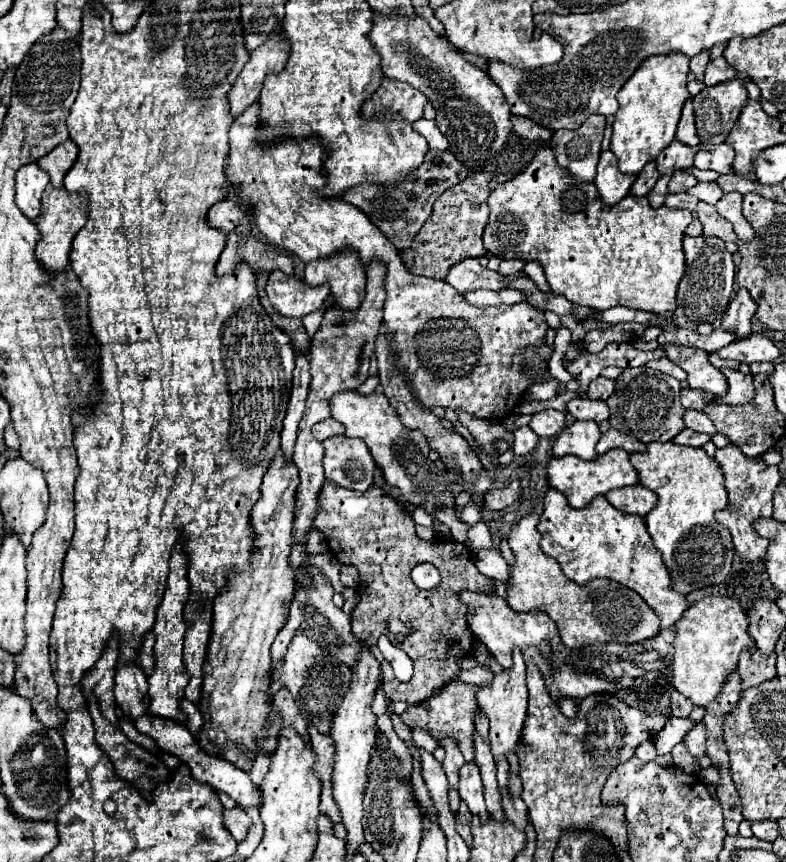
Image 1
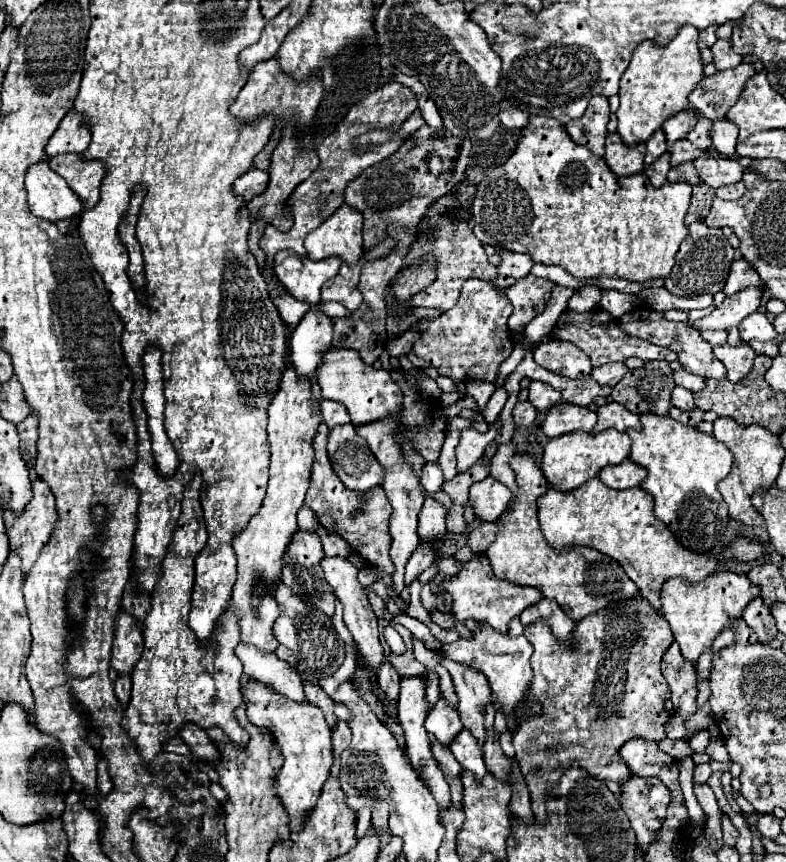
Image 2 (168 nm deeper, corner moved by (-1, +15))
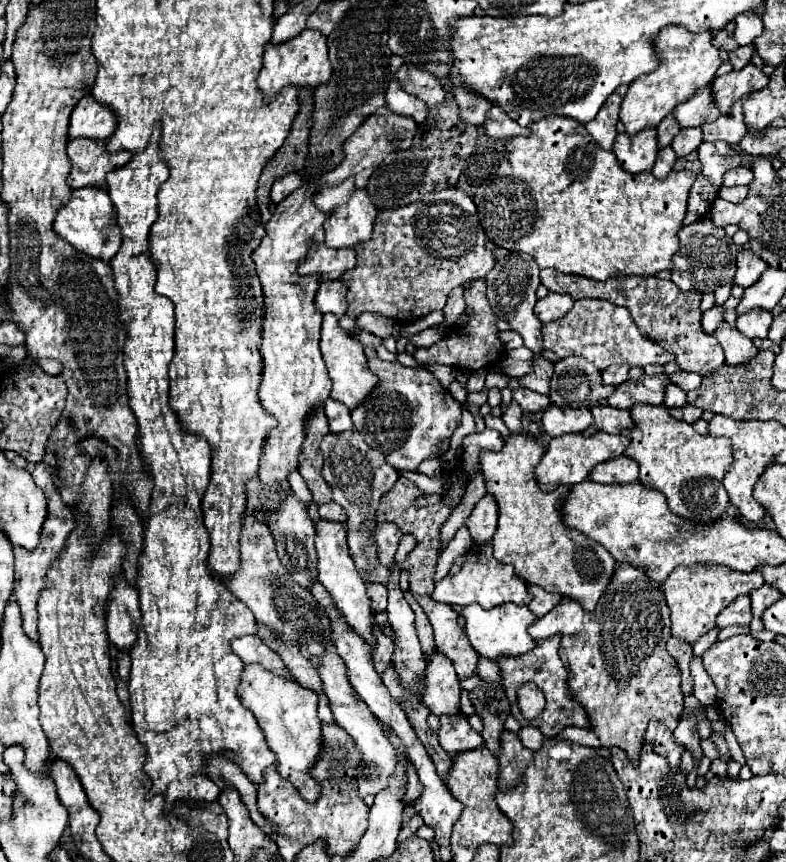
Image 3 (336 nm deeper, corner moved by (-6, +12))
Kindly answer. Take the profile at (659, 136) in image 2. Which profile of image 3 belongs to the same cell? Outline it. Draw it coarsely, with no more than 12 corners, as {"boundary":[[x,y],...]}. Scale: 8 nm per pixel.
{"boundary":[[670,114],[658,130],[658,148],[666,148],[680,132]]}

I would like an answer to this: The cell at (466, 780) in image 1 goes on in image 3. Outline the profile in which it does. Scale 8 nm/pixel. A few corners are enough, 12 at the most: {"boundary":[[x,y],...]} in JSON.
{"boundary":[[466,716],[440,718],[438,740],[450,756],[478,750],[484,738]]}

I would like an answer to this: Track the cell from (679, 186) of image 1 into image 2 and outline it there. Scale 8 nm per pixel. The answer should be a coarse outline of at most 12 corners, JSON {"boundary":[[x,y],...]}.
{"boundary":[[687,139],[669,147],[671,165],[703,155]]}

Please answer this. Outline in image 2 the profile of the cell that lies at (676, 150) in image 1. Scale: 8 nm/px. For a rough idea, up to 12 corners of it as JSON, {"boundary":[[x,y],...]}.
{"boundary":[[677,113],[665,121],[663,131],[667,145],[685,139],[697,117],[689,113]]}

